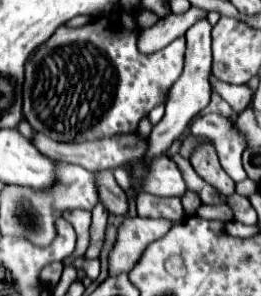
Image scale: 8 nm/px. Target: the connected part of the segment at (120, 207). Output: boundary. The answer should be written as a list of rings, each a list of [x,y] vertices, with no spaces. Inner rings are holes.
[[[97,171],[95,183],[97,183],[99,201],[105,205],[105,209],[115,215],[125,215],[127,213],[127,197],[125,197],[123,189],[117,185],[113,173],[111,171]]]

